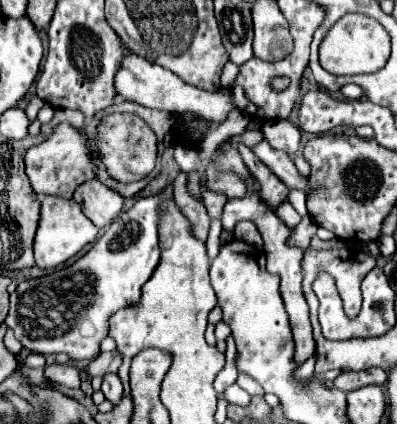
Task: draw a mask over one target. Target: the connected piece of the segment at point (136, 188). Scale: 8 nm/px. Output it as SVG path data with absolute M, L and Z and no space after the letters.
M139 180L139 182L131 182L131 184L121 184L119 182L119 194L123 196L123 198L133 198L137 192L141 192L143 188L147 186L147 180Z

